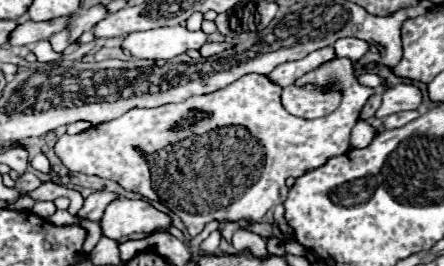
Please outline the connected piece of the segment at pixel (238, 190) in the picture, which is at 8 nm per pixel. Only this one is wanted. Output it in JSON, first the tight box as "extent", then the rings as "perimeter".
{"extent":[54,58,374,236],"perimeter":[[[332,58],[320,64],[316,70],[300,76],[296,86],[304,84],[330,84],[334,82],[342,90],[342,102],[336,112],[306,120],[288,114],[280,102],[282,86],[268,80],[262,74],[246,74],[230,86],[216,90],[212,94],[192,96],[180,104],[164,104],[156,108],[132,108],[116,120],[96,124],[76,136],[62,134],[54,152],[62,164],[72,172],[94,174],[118,182],[122,188],[142,194],[146,200],[164,202],[180,220],[184,222],[190,236],[202,232],[202,228],[212,222],[238,222],[250,220],[258,222],[268,210],[286,200],[286,178],[302,176],[308,170],[322,166],[330,156],[344,154],[350,146],[350,132],[360,118],[360,110],[374,88],[366,88],[356,80],[354,66],[348,58]]]}

